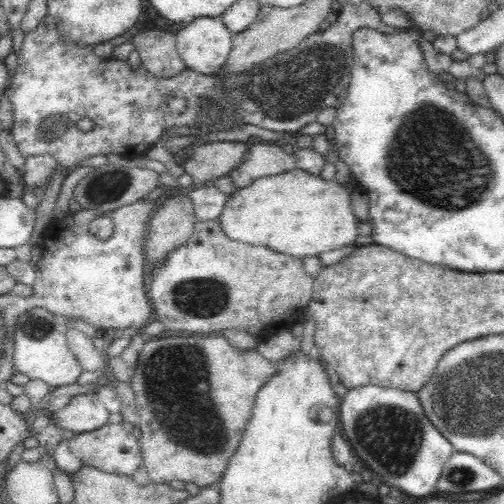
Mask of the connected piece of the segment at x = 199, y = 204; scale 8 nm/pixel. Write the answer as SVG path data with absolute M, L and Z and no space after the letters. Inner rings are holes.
M212 184L196 187L187 196L194 203L194 213L199 222L219 219L229 197Z

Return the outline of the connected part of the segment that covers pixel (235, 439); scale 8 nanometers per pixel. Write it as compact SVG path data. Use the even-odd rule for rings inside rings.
M176 336L176 338L147 337L145 345L140 351L140 356L138 356L136 366L133 368L134 374L129 378L129 384L135 394L135 409L136 416L138 416L137 428L141 431L141 435L138 435L138 443L140 443L140 453L142 453L142 459L144 459L142 464L146 467L148 480L156 484L181 480L182 482L194 482L201 488L210 486L214 480L220 480L231 456L237 451L244 436L258 390L276 374L277 367L276 364L266 360L256 349L242 351L232 347L224 336L206 336L206 338L202 338L202 336L188 336L187 338L180 336Z

